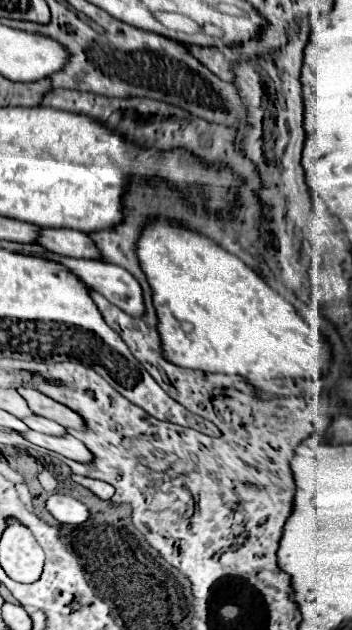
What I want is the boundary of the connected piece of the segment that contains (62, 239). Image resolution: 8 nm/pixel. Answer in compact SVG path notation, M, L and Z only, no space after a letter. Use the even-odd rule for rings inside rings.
M41 229L39 245L63 257L101 259L101 253L97 253L97 245L93 245L93 239L73 229Z

